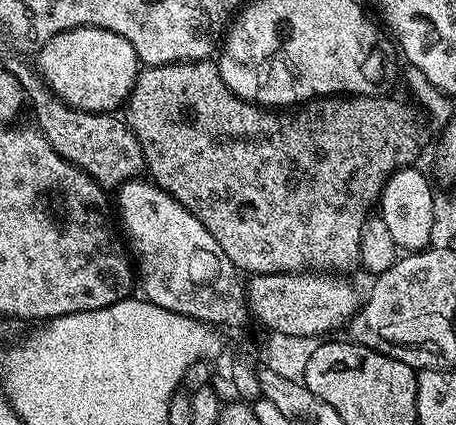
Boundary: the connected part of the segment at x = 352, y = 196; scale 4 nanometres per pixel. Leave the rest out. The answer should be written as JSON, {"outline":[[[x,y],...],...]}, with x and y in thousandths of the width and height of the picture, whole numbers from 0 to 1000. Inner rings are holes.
{"outline":[[[434,139],[430,148],[368,148],[366,153],[349,153],[346,158],[318,158],[303,165],[300,188],[292,202],[292,214],[285,219],[279,240],[270,252],[270,278],[281,289],[292,318],[305,332],[309,358],[318,372],[322,412],[333,428],[357,442],[366,456],[384,473],[393,473],[393,482],[401,482],[428,511],[436,511],[436,520],[445,520],[445,529],[454,539],[454,548],[463,548],[463,558],[471,558],[471,567],[480,567],[480,586],[489,586],[489,595],[498,605],[507,605],[507,614],[520,626],[522,638],[544,642],[546,647],[592,647],[594,642],[649,642],[656,638],[691,638],[697,642],[730,640],[730,642],[765,642],[765,635],[779,631],[792,616],[792,598],[787,595],[787,567],[796,548],[796,529],[814,499],[829,485],[836,447],[853,414],[871,400],[873,393],[904,393],[917,381],[914,372],[923,365],[923,289],[914,282],[919,268],[912,249],[895,252],[888,242],[877,242],[871,233],[851,233],[851,221],[833,224],[759,224],[754,219],[737,228],[697,228],[675,242],[662,242],[645,249],[640,256],[592,256],[559,242],[544,242],[539,233],[526,233],[504,205],[493,198],[485,179],[485,165],[476,160],[474,146],[458,139]]]}

